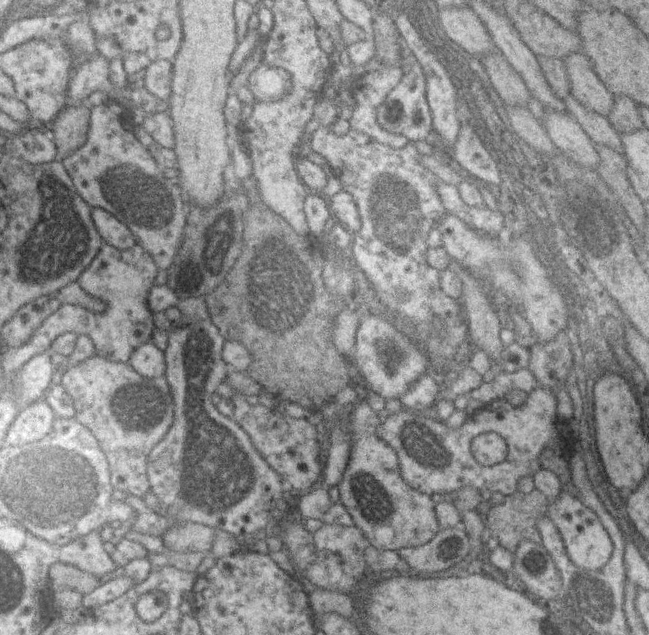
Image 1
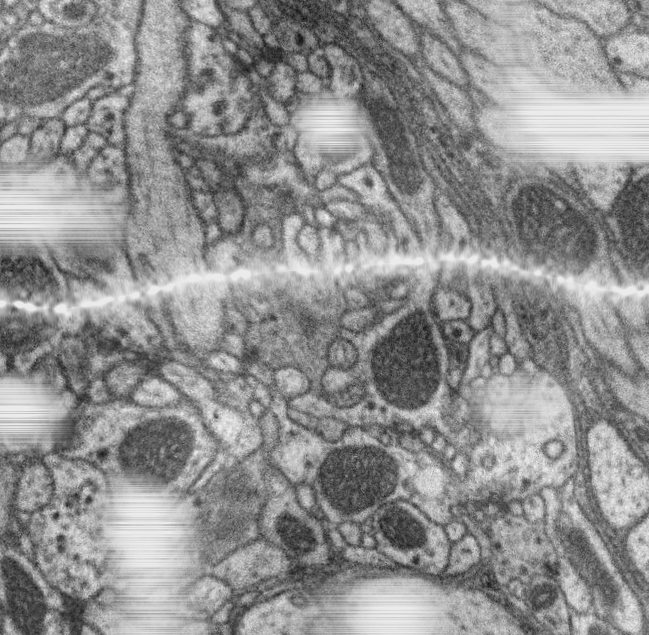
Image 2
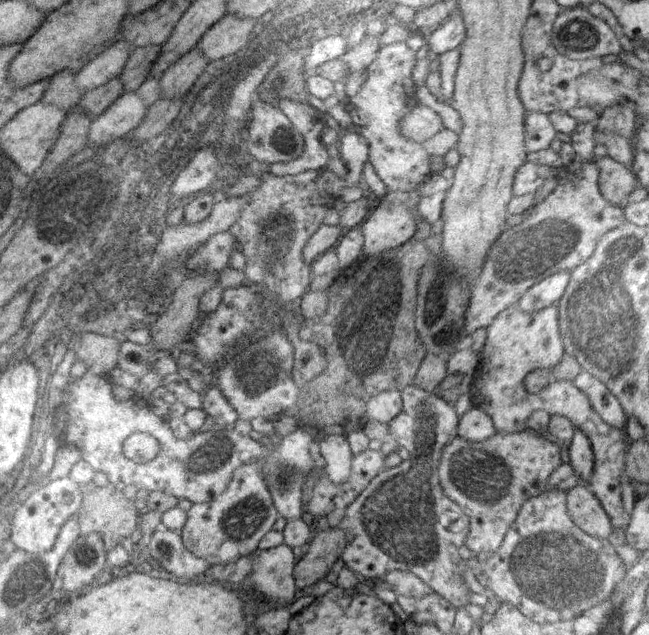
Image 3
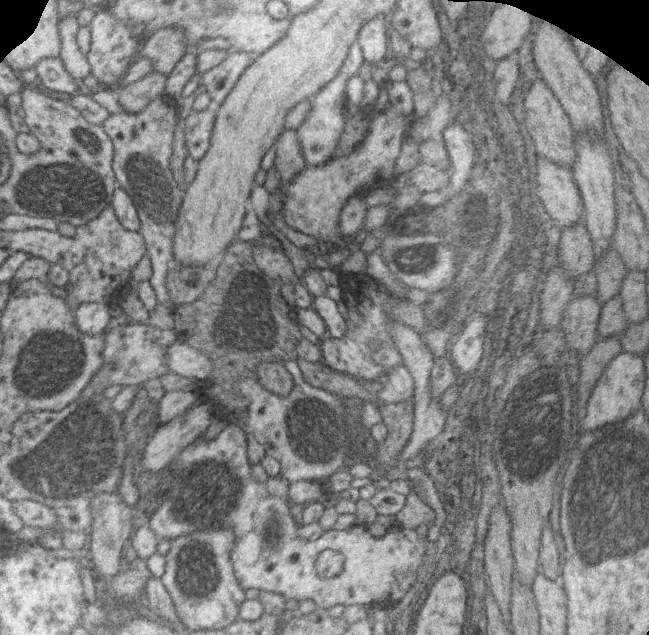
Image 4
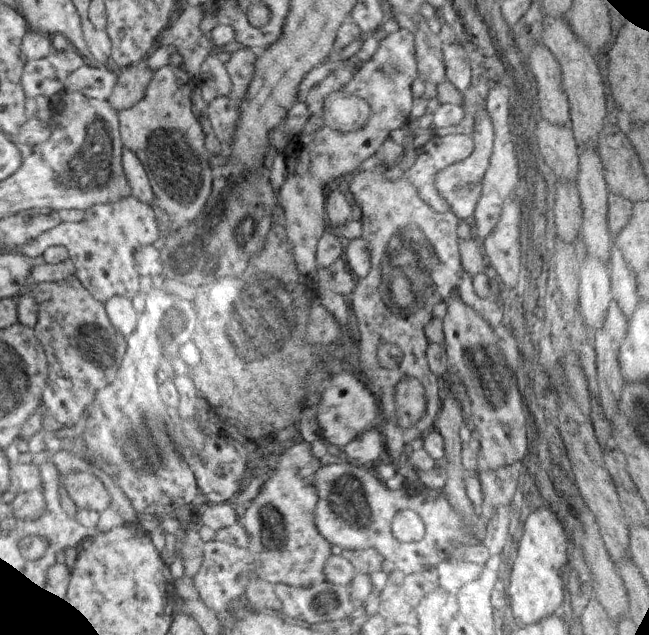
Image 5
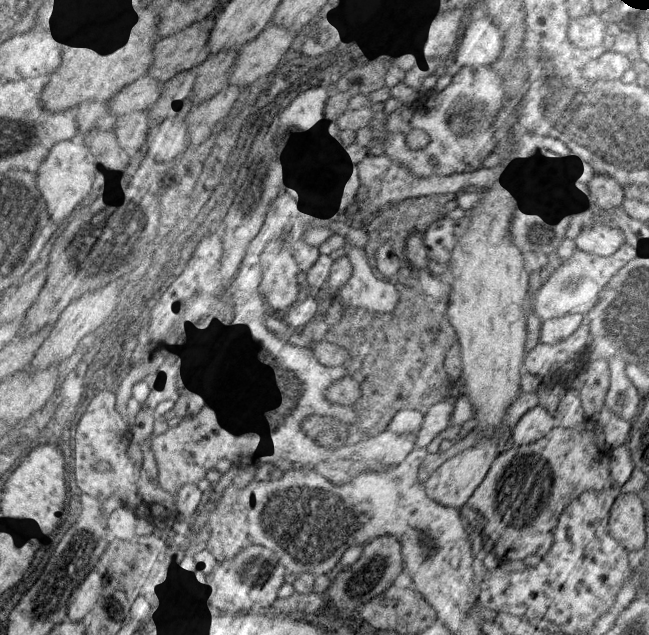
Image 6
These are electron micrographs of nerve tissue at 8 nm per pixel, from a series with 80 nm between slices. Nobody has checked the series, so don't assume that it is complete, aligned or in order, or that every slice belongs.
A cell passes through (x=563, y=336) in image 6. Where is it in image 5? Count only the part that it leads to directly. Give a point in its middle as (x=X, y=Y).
(x=134, y=170)

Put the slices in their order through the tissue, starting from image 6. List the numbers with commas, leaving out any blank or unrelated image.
6, 2, 4, 3, 1, 5

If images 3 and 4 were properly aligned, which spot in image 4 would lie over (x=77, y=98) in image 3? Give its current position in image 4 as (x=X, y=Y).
(x=625, y=341)

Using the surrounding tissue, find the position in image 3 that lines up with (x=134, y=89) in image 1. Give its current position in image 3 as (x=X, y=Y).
(x=560, y=144)

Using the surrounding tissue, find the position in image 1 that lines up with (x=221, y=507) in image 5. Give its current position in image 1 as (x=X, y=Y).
(x=315, y=492)

